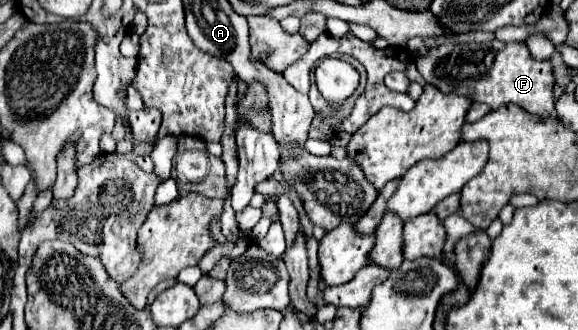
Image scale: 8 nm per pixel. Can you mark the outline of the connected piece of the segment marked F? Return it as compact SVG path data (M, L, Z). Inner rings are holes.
M498 39L490 43L444 43L436 49L430 49L426 55L416 57L416 67L428 85L434 85L442 93L458 93L468 95L476 103L486 103L490 109L498 109L502 105L518 105L530 115L550 117L554 113L554 75L550 61L532 59L528 47L524 43L502 43Z

